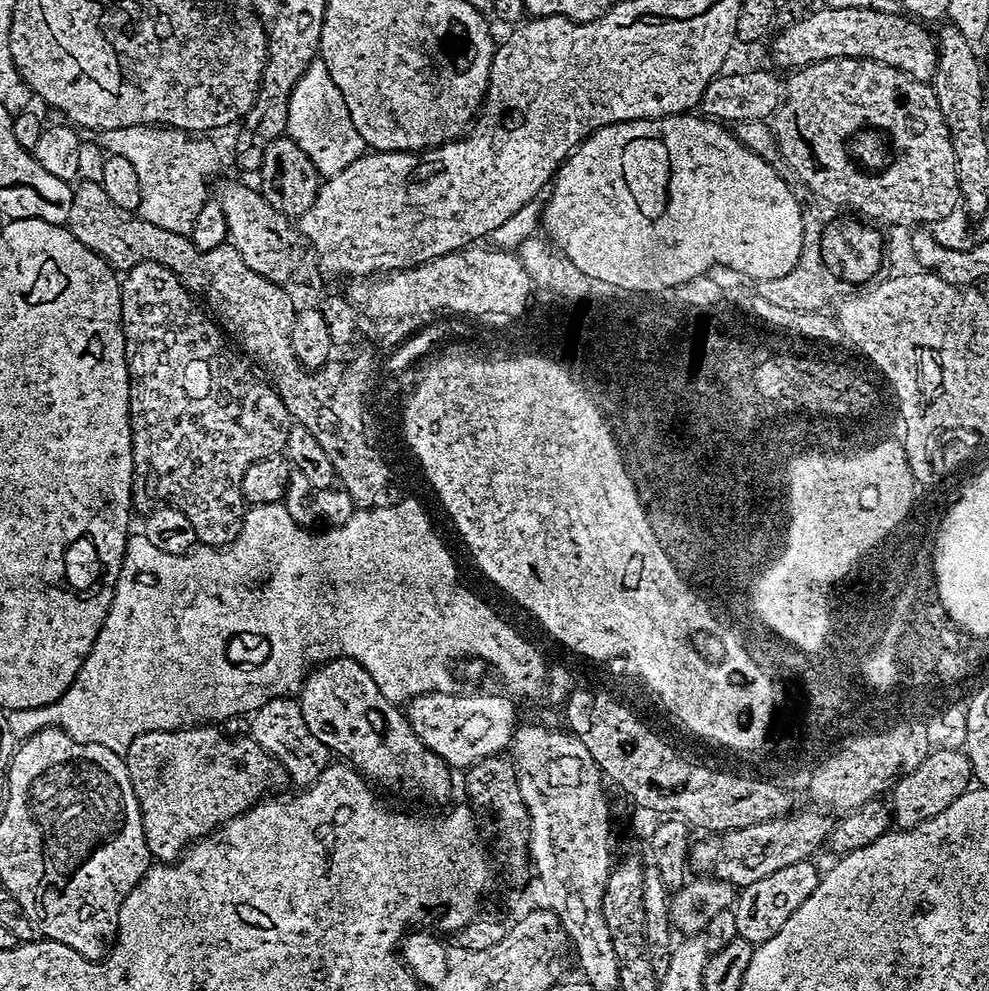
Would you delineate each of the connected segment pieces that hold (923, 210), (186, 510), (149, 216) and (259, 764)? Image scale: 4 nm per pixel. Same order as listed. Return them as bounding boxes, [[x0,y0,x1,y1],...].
[[770,56,960,226],[120,262,294,548],[102,124,216,233],[126,726,286,862]]

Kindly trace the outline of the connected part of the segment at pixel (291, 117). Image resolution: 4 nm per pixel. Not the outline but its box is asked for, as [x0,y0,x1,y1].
[286,58,366,178]

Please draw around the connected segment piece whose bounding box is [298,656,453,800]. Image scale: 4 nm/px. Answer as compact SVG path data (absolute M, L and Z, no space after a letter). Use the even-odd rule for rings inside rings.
M335 656L332 660L316 665L300 687L298 701L306 725L318 741L373 785L400 787L406 795L421 796L424 800L444 800L451 794L453 773L449 766L419 740L405 713L393 701L388 700L382 690L378 690L378 682L374 682L374 678L370 678L370 674L366 674L366 670L358 662L345 656Z

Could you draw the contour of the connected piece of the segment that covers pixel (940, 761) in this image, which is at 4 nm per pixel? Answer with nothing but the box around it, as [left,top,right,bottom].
[890,748,972,829]

